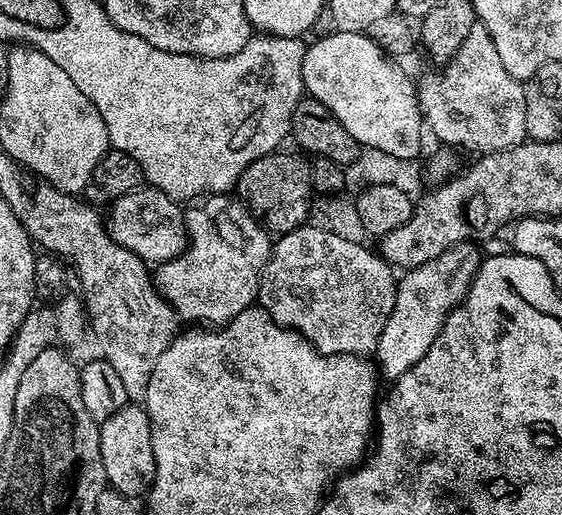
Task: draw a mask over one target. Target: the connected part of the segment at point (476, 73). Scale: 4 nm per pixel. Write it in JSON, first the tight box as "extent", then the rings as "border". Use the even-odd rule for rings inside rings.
{"extent":[417,23,526,153],"border":[[[482,23],[473,24],[471,33],[467,33],[467,41],[455,53],[455,57],[444,64],[442,75],[425,75],[417,83],[417,100],[421,106],[423,123],[433,130],[437,139],[442,139],[450,148],[466,147],[473,153],[502,151],[526,142],[524,127],[524,101],[522,80],[511,77],[503,63],[499,61],[499,53],[495,53],[494,42]]]}

